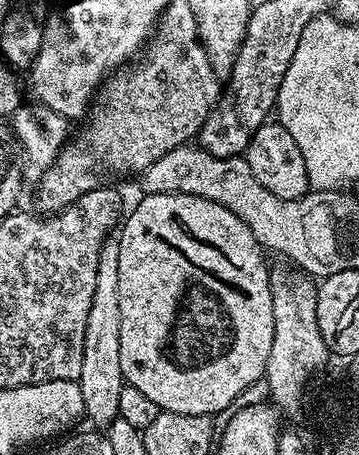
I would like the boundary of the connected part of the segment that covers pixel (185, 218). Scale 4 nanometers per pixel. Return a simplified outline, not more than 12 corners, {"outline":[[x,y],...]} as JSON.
{"outline":[[140,196],[121,371],[211,417],[264,380],[265,250],[229,211]]}

